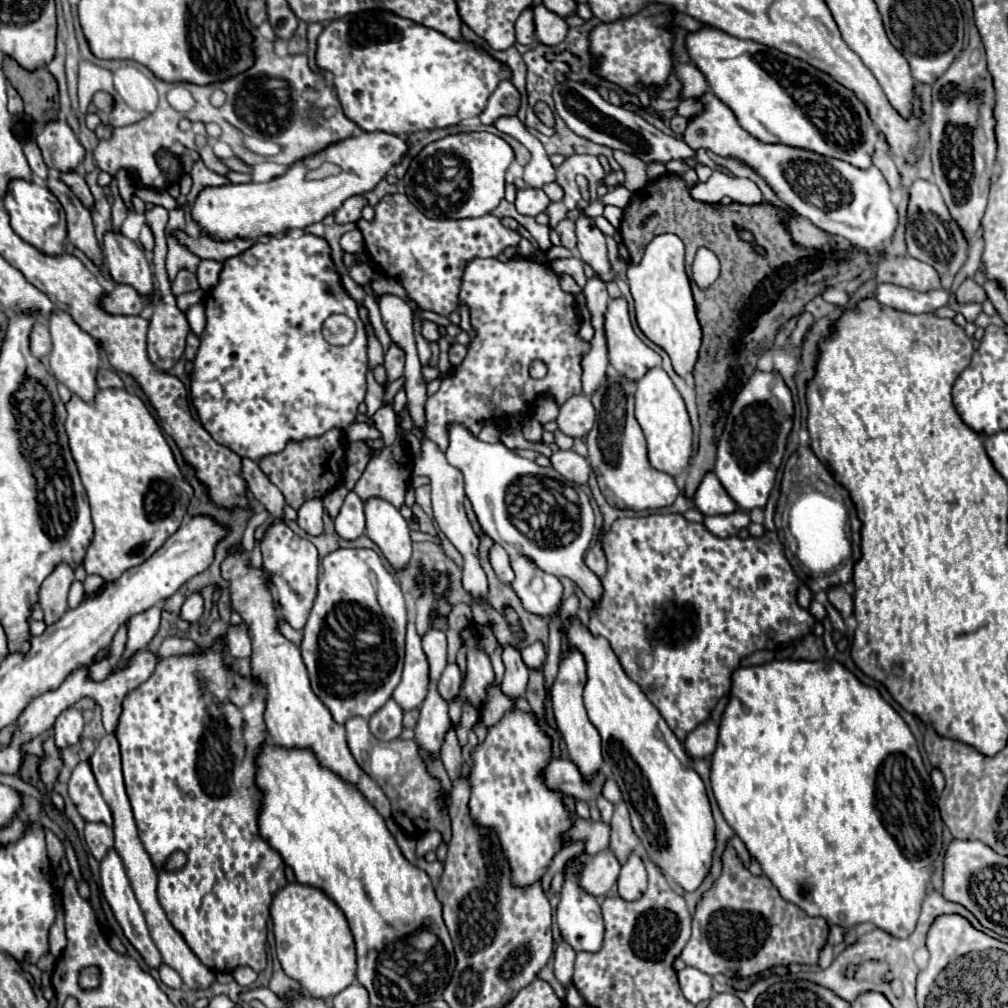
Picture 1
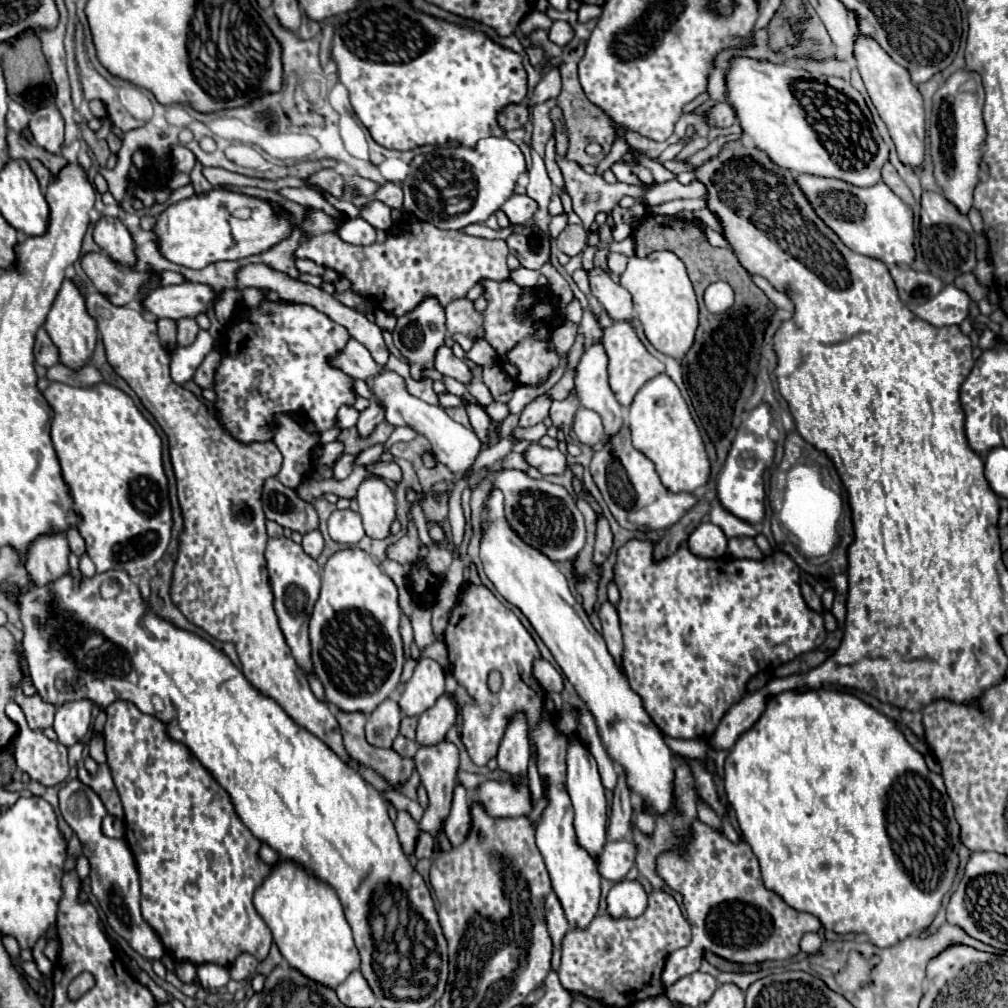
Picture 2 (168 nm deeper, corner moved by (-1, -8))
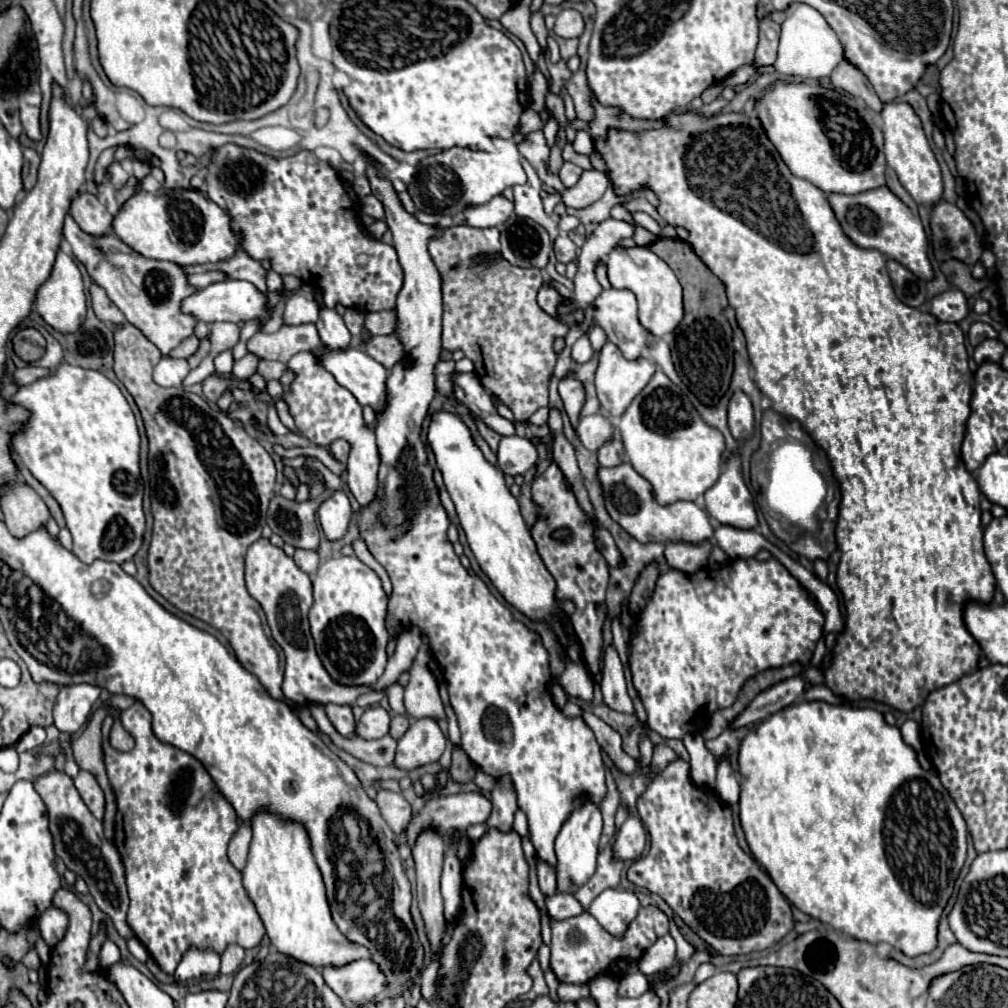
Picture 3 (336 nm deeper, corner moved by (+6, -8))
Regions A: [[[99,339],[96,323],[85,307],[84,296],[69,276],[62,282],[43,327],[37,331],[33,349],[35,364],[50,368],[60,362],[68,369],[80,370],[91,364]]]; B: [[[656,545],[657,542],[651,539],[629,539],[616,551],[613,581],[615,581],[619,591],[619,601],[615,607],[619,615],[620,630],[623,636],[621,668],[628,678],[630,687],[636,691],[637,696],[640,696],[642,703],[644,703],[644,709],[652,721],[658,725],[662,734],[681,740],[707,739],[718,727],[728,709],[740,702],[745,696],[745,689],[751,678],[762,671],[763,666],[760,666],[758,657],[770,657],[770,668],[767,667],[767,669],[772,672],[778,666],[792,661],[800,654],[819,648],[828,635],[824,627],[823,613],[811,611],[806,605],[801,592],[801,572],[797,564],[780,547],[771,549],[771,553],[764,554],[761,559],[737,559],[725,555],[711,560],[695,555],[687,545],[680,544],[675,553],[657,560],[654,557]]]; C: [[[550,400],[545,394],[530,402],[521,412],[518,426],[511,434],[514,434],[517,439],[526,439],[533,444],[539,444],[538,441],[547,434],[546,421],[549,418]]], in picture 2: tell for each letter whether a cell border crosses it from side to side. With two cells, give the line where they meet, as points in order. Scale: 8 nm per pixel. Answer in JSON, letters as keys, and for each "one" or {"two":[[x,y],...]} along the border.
{"A":{"two":[[43,325],[47,335],[57,349],[59,361]]},"B":"one","C":{"two":[[545,422],[537,422],[525,428],[517,427]]}}

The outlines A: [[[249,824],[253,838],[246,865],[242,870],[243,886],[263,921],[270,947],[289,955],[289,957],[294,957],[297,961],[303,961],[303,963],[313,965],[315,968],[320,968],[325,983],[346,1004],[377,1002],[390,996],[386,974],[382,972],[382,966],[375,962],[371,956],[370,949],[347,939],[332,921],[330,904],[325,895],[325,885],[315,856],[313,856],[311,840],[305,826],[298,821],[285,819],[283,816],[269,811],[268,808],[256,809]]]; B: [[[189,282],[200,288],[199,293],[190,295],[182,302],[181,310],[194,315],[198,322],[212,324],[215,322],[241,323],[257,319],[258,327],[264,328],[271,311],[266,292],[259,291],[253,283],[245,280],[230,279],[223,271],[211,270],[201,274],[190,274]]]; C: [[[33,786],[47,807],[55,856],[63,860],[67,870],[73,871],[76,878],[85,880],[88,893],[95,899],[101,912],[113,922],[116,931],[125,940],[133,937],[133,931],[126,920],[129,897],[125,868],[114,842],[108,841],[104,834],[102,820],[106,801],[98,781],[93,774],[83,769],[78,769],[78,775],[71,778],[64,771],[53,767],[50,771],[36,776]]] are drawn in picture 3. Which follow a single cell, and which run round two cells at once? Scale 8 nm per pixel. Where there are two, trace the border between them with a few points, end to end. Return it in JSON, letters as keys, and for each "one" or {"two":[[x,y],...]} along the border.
{"A":{"two":[[371,956],[357,958],[340,965],[326,964],[320,968]]},"B":{"two":[[227,279],[212,282],[200,289]]},"C":{"two":[[74,778],[74,787],[86,804],[86,807],[94,816],[101,820]]}}

